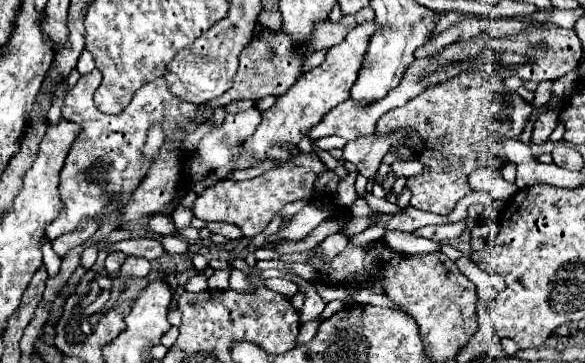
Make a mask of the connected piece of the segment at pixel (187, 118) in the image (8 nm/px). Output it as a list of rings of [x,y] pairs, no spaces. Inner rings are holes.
[[[94,69],[88,75],[82,75],[80,81],[74,85],[74,89],[66,95],[66,101],[62,105],[62,117],[80,123],[82,133],[76,137],[66,157],[66,165],[60,173],[58,193],[66,209],[62,209],[62,213],[52,223],[48,223],[46,237],[50,241],[58,239],[60,235],[76,231],[86,219],[94,219],[98,227],[102,227],[108,221],[118,223],[122,219],[122,209],[132,199],[132,193],[146,179],[152,165],[156,163],[158,155],[146,157],[142,153],[148,139],[148,129],[154,123],[162,123],[164,131],[162,145],[174,141],[178,133],[186,137],[188,133],[194,133],[196,127],[200,127],[196,123],[198,105],[178,99],[168,89],[164,77],[158,77],[152,83],[140,87],[140,91],[136,91],[136,95],[132,97],[130,105],[118,115],[106,115],[96,109],[92,97],[96,87],[100,87],[100,81],[102,75],[98,69]],[[114,203],[116,207],[112,207]]]

